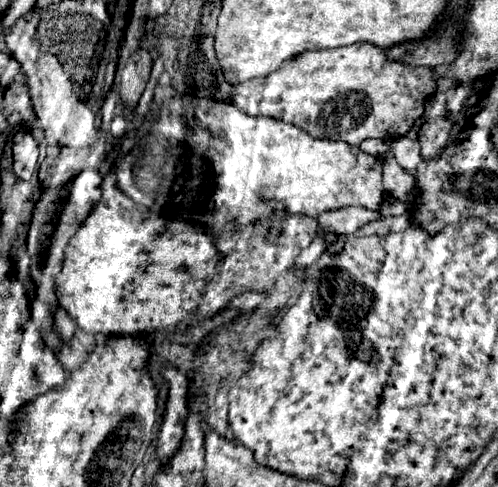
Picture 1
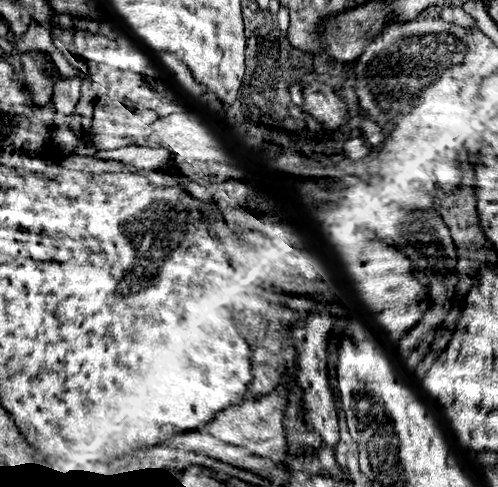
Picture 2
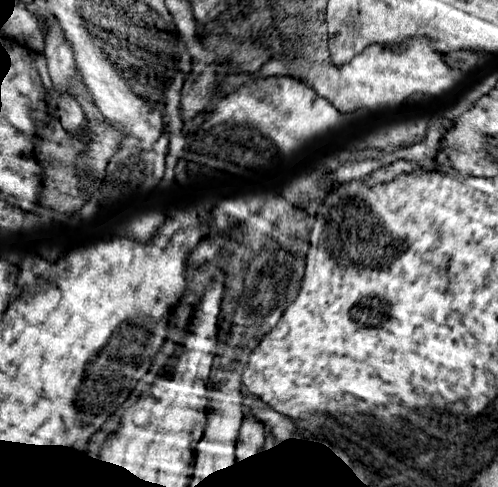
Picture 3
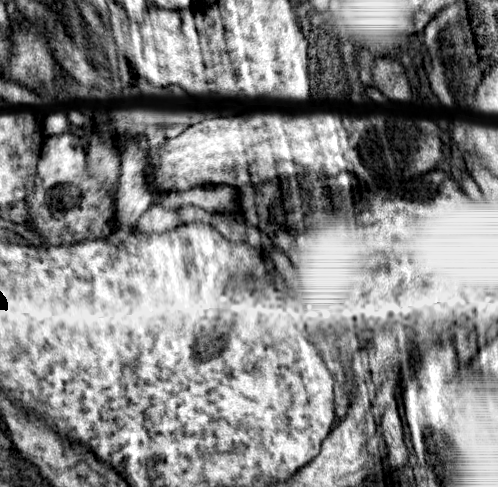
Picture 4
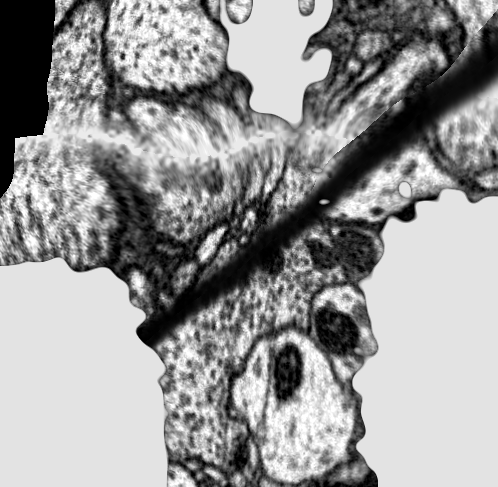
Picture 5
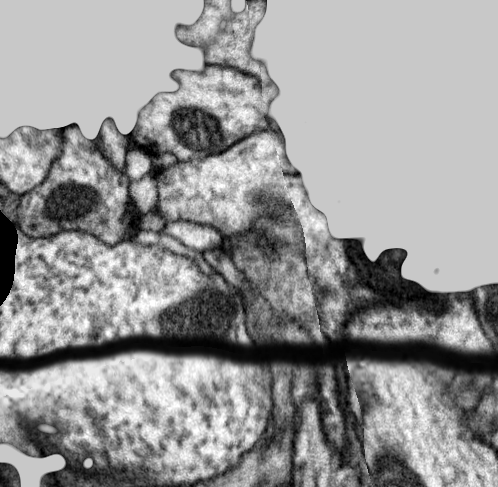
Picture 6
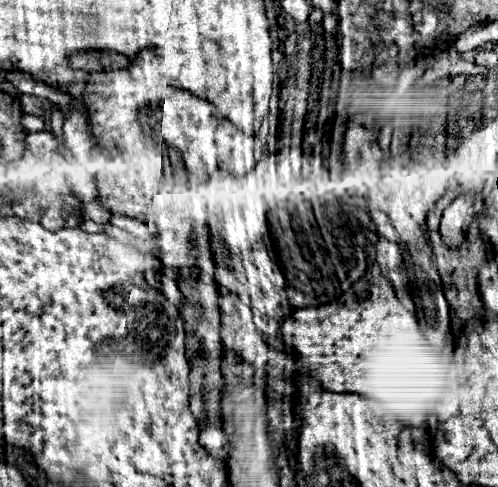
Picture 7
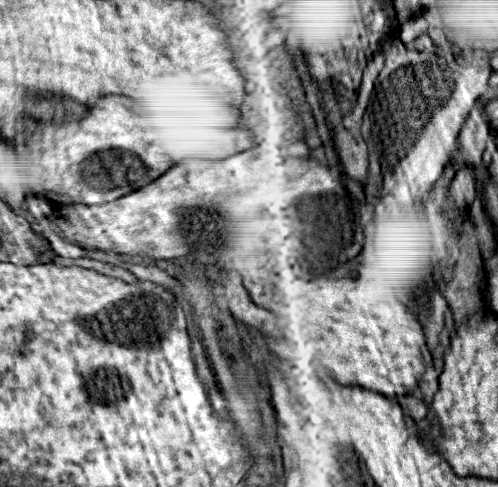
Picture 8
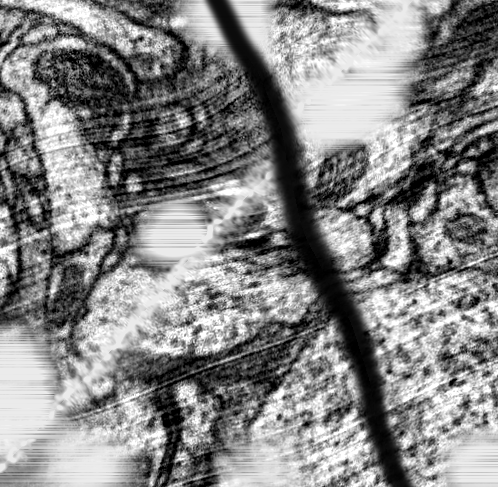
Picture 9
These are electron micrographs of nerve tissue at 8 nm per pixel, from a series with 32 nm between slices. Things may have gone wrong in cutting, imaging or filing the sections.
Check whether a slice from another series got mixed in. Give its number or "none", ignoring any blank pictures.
5

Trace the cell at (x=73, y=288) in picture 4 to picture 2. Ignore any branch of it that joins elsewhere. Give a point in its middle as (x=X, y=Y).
(x=99, y=301)

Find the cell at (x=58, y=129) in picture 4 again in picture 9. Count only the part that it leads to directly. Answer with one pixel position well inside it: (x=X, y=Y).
(x=466, y=166)

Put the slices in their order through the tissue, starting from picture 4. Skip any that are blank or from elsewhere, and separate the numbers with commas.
4, 9, 2, 1, 6, 7, 8, 3

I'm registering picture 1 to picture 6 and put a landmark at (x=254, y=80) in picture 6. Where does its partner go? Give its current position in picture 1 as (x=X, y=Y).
(x=283, y=63)

